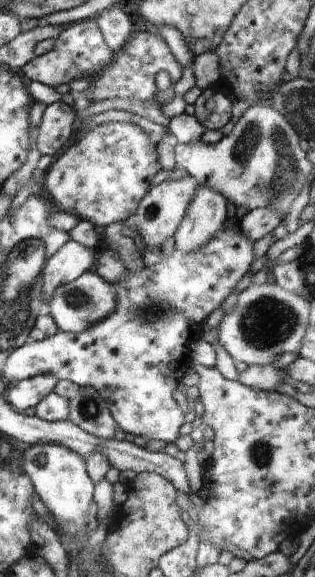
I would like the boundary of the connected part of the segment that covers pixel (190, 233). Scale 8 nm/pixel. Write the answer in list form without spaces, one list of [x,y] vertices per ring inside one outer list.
[[[198,185],[174,235],[174,247],[190,254],[207,246],[227,225],[227,203],[214,189]]]

